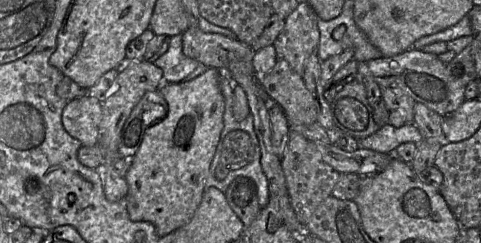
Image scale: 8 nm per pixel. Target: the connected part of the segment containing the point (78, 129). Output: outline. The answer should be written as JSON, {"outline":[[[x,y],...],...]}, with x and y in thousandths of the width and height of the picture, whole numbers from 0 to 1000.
{"outline":[[[183,391],[152,407],[129,461],[129,510],[146,560],[164,576],[170,601],[198,601],[204,588],[204,523],[212,490],[212,424]]]}

